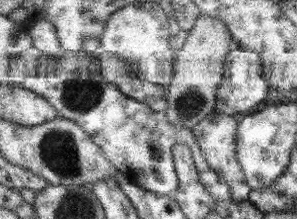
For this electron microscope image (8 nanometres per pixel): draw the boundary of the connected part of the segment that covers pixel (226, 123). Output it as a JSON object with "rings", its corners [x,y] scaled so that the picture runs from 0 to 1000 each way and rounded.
{"rings":[[[724,507],[660,566],[646,598],[680,676],[690,731],[741,817],[778,854],[778,909],[825,913],[845,863],[822,817],[818,776],[805,776],[801,731],[791,731],[798,562],[785,548],[785,525]]]}

